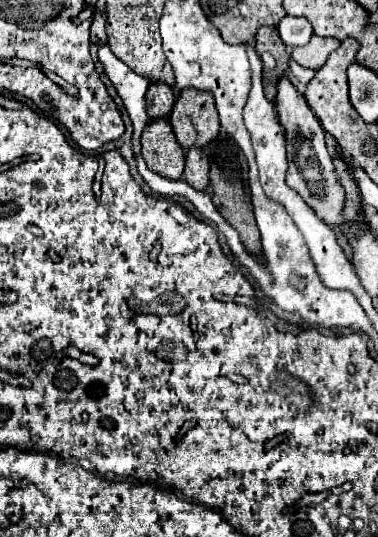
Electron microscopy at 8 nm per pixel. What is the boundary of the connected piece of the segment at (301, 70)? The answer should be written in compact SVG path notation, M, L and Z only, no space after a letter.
M290 59L290 71L292 71L292 75L302 83L302 85L308 85L310 83L310 79L314 77L314 69L306 69L306 67L300 67L294 59Z

